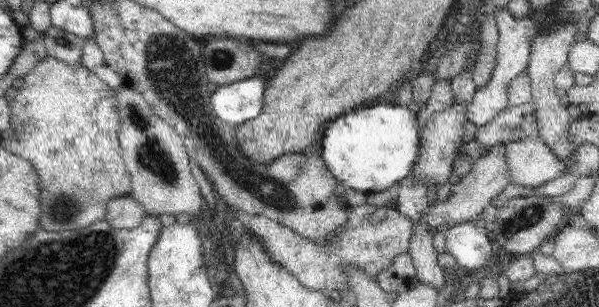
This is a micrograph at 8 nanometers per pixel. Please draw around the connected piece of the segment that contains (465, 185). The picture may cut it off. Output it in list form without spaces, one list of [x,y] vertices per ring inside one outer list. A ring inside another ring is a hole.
[[[495,143],[492,147],[488,147],[488,151],[475,162],[473,170],[461,180],[460,184],[452,188],[451,198],[445,202],[435,202],[427,210],[427,216],[423,217],[429,221],[433,232],[437,230],[442,220],[447,222],[449,228],[455,223],[471,220],[473,216],[482,214],[489,202],[502,193],[512,180],[512,171],[507,164],[505,143]]]

